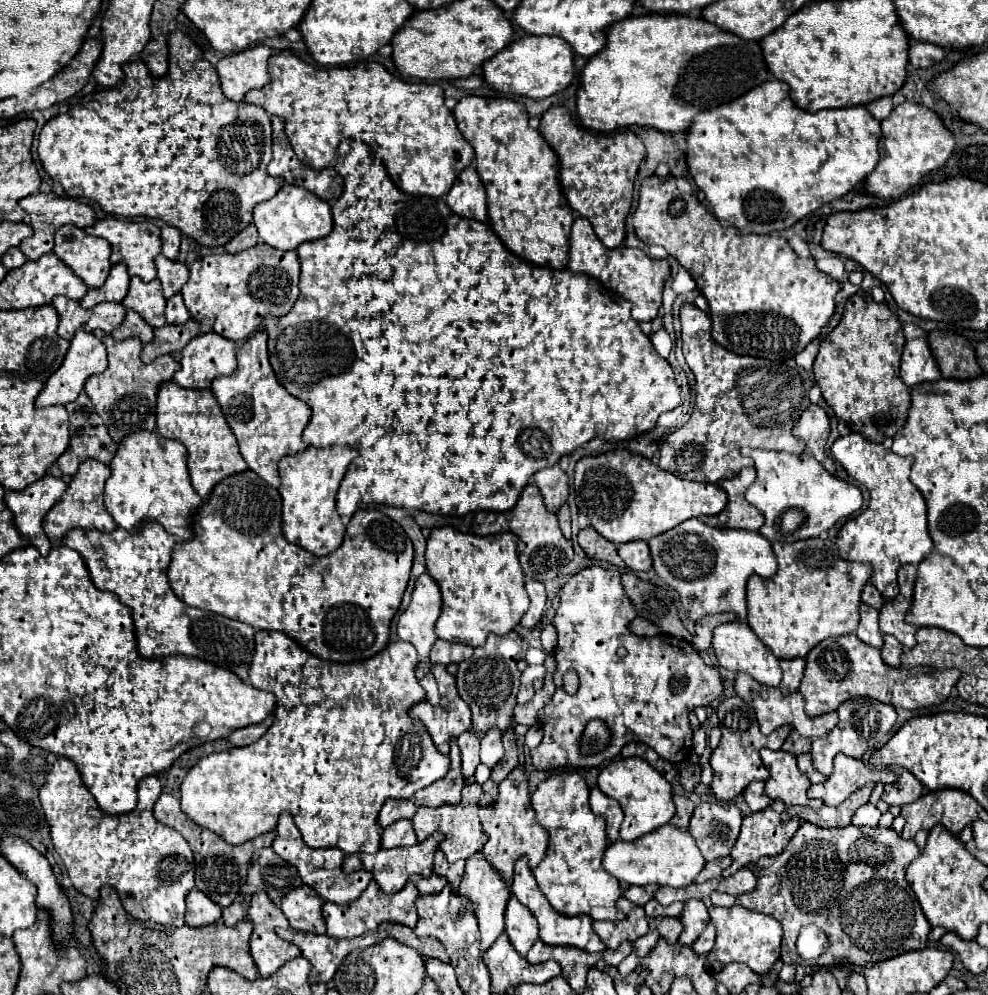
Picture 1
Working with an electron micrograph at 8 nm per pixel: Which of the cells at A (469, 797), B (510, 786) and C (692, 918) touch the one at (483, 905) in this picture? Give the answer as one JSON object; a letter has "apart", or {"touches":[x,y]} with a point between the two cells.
{"A":{"touches":[474,853]},"B":{"touches":[494,868]},"C":"apart"}

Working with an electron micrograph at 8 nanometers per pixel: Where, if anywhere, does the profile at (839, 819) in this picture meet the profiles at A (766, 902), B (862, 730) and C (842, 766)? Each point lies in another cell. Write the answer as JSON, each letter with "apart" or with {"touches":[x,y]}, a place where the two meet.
{"A":{"touches":[831,827]},"B":"apart","C":{"touches":[850,795]}}

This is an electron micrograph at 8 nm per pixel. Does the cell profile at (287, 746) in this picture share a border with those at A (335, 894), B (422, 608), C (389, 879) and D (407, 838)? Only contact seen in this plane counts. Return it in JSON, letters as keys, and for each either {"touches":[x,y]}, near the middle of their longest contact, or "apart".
{"A":{"touches":[302,836]},"B":{"touches":[416,653]},"C":{"touches":[363,853]},"D":{"touches":[380,838]}}

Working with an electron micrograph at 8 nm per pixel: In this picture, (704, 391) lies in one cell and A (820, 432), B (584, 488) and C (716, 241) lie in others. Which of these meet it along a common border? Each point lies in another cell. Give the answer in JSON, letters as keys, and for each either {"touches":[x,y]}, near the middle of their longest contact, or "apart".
{"A":{"touches":[794,434]},"B":{"touches":[682,478]},"C":{"touches":[739,353]}}

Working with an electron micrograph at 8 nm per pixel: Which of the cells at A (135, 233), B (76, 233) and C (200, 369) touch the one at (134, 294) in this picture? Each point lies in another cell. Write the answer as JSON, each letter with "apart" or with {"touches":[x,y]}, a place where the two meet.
{"A":{"touches":[143,279]},"B":"apart","C":"apart"}

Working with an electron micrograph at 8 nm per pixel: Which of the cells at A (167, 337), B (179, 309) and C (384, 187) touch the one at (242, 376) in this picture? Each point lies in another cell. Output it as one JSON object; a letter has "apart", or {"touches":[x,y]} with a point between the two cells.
{"A":"apart","B":"apart","C":{"touches":[285,389]}}

